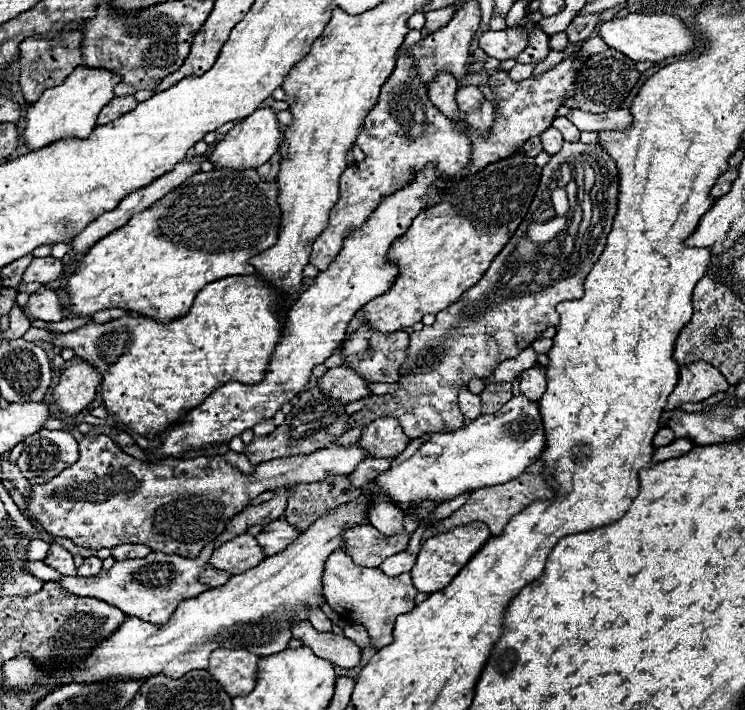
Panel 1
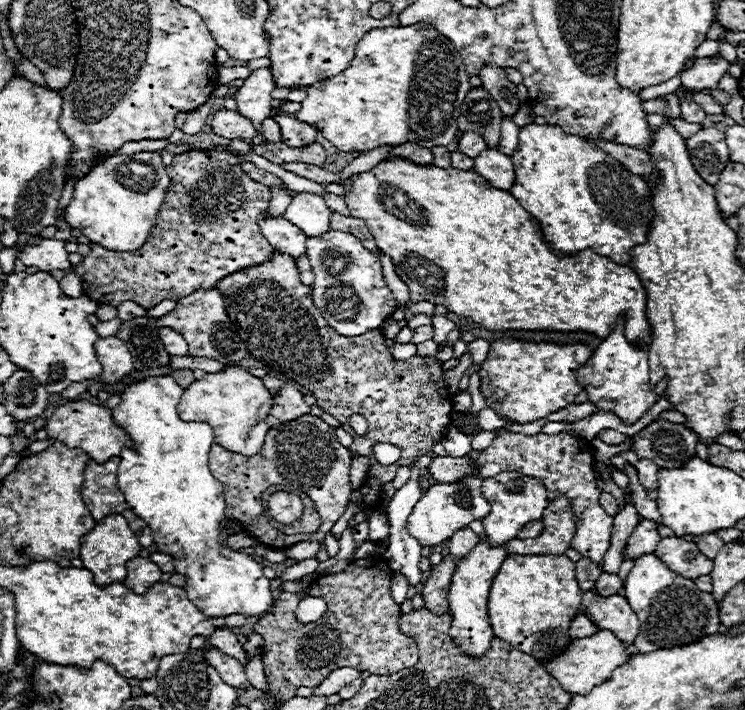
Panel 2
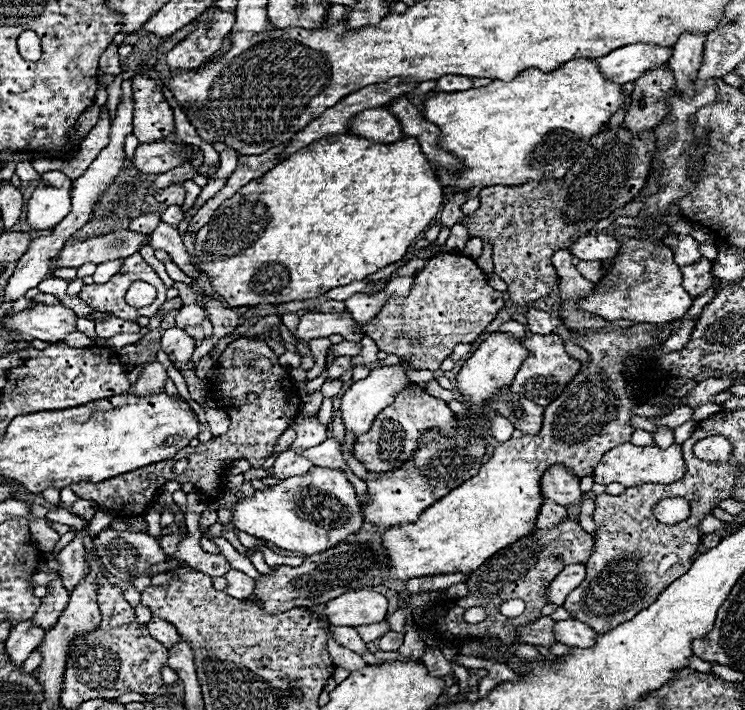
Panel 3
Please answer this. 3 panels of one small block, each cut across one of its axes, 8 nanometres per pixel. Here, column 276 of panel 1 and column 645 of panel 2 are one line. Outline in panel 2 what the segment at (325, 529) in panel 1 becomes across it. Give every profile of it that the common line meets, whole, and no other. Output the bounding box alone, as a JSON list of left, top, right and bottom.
[624,554,722,654]

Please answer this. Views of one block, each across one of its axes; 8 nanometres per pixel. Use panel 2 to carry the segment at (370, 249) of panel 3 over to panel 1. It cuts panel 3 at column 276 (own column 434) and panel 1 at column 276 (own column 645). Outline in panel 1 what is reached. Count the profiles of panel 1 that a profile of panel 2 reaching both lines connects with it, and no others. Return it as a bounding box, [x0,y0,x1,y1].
[22,276,283,440]

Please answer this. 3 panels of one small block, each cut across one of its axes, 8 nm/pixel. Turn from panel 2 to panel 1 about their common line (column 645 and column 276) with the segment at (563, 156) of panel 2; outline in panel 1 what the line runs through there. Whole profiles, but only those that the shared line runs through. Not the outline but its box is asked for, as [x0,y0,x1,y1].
[68,168,282,322]

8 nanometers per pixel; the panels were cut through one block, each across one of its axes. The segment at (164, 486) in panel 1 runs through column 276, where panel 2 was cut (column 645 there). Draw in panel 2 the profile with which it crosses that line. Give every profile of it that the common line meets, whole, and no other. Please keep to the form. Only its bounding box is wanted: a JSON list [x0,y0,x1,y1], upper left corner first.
[634,458,660,490]

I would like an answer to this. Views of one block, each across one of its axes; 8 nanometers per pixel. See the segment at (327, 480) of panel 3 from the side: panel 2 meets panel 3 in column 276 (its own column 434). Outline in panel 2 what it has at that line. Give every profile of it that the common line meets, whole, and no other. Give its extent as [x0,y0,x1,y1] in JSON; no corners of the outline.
[406,474,490,546]

